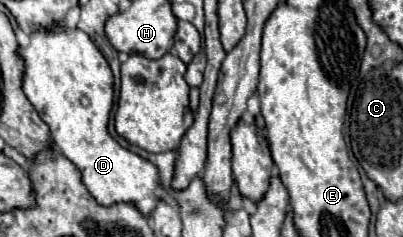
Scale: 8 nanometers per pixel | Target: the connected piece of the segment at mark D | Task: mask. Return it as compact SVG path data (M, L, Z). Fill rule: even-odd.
M66 26L34 32L30 44L20 48L20 56L26 64L22 90L40 118L48 124L52 142L60 154L74 162L82 172L82 182L88 192L102 206L118 202L136 204L136 208L148 218L160 202L156 196L156 190L160 188L160 172L152 162L122 148L110 136L108 120L114 100L114 76L90 36L78 28L70 30Z

